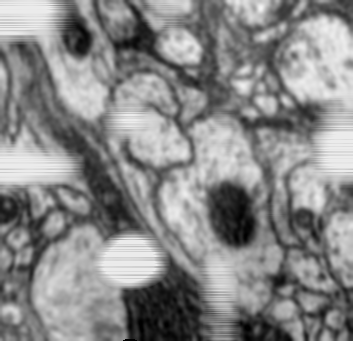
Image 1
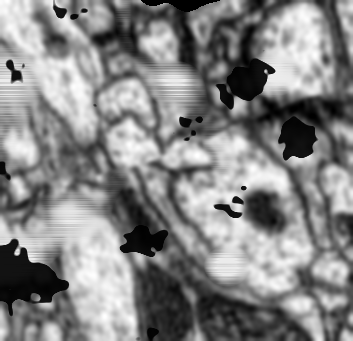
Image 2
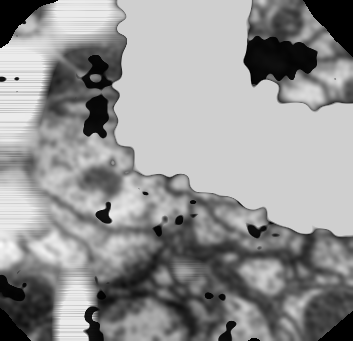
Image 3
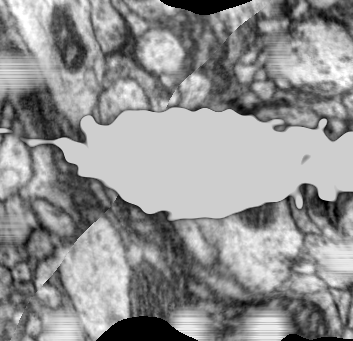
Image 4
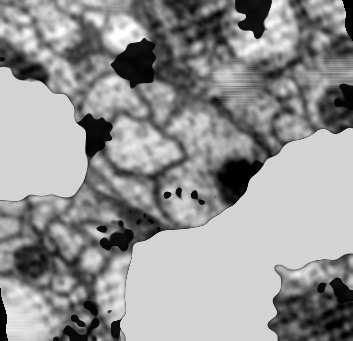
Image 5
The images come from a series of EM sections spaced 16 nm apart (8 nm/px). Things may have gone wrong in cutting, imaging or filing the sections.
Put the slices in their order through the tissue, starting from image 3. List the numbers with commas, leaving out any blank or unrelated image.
3, 2, 5, 1, 4

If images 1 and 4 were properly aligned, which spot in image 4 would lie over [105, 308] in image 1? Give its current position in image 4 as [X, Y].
[114, 298]

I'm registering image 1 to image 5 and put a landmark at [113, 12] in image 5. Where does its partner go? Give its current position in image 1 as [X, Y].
[175, 24]

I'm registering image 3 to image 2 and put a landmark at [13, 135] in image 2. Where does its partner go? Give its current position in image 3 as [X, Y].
[319, 99]

